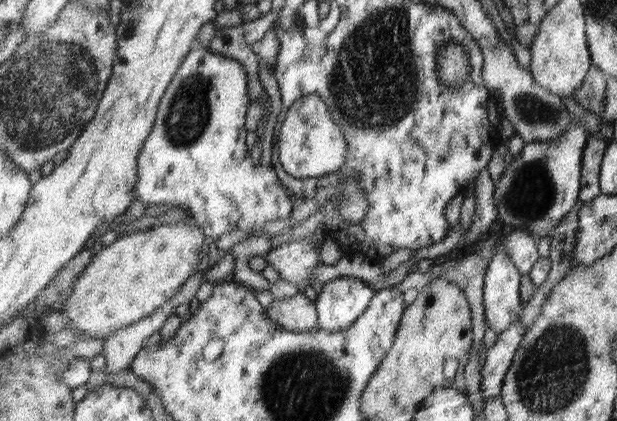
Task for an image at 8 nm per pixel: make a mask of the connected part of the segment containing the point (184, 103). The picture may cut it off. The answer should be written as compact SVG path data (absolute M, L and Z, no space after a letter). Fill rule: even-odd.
M206 47L193 49L170 82L155 126L139 155L137 199L149 206L169 203L188 210L190 217L206 232L209 241L229 234L236 226L245 232L254 232L267 222L289 218L295 202L287 196L278 172L272 165L255 164L249 155L246 118L251 103L249 76L241 62L215 54Z

